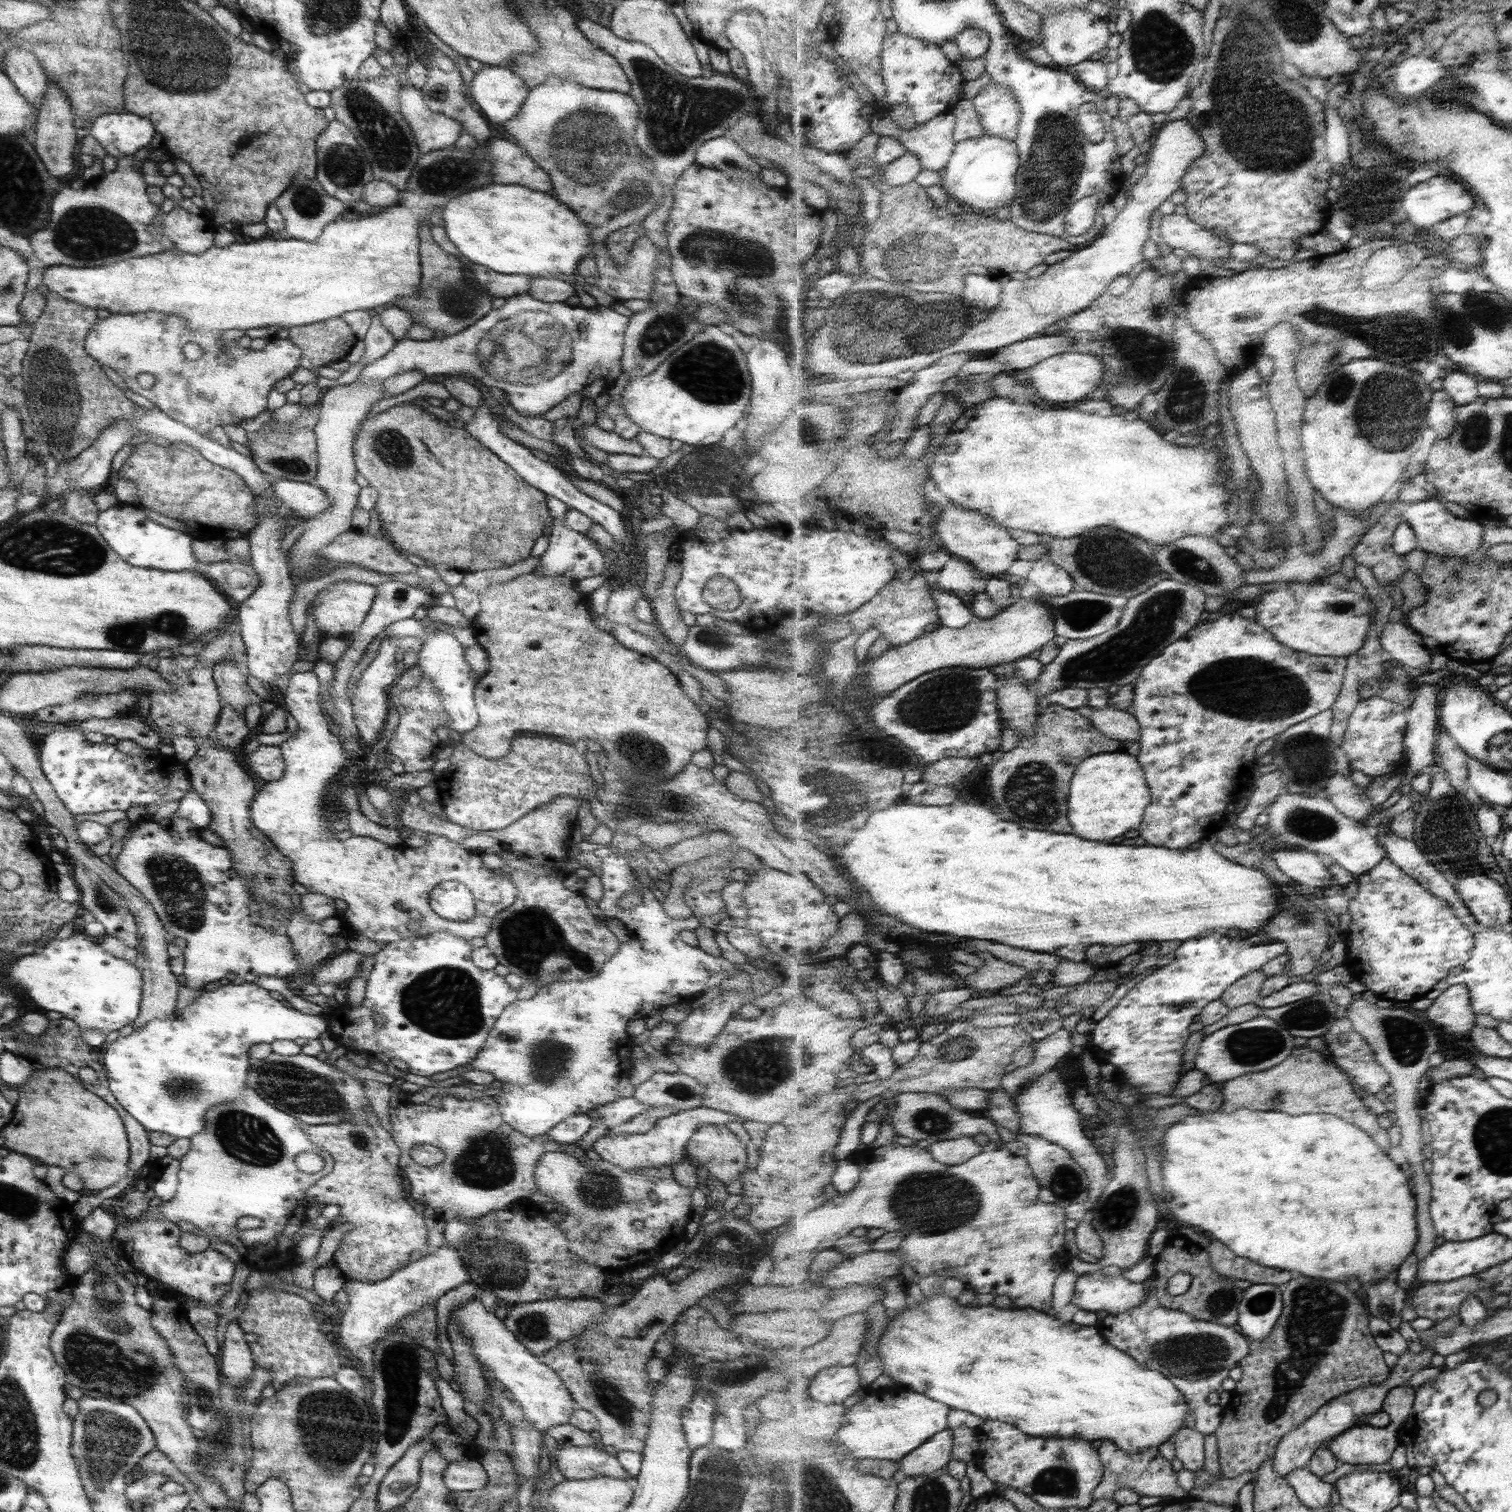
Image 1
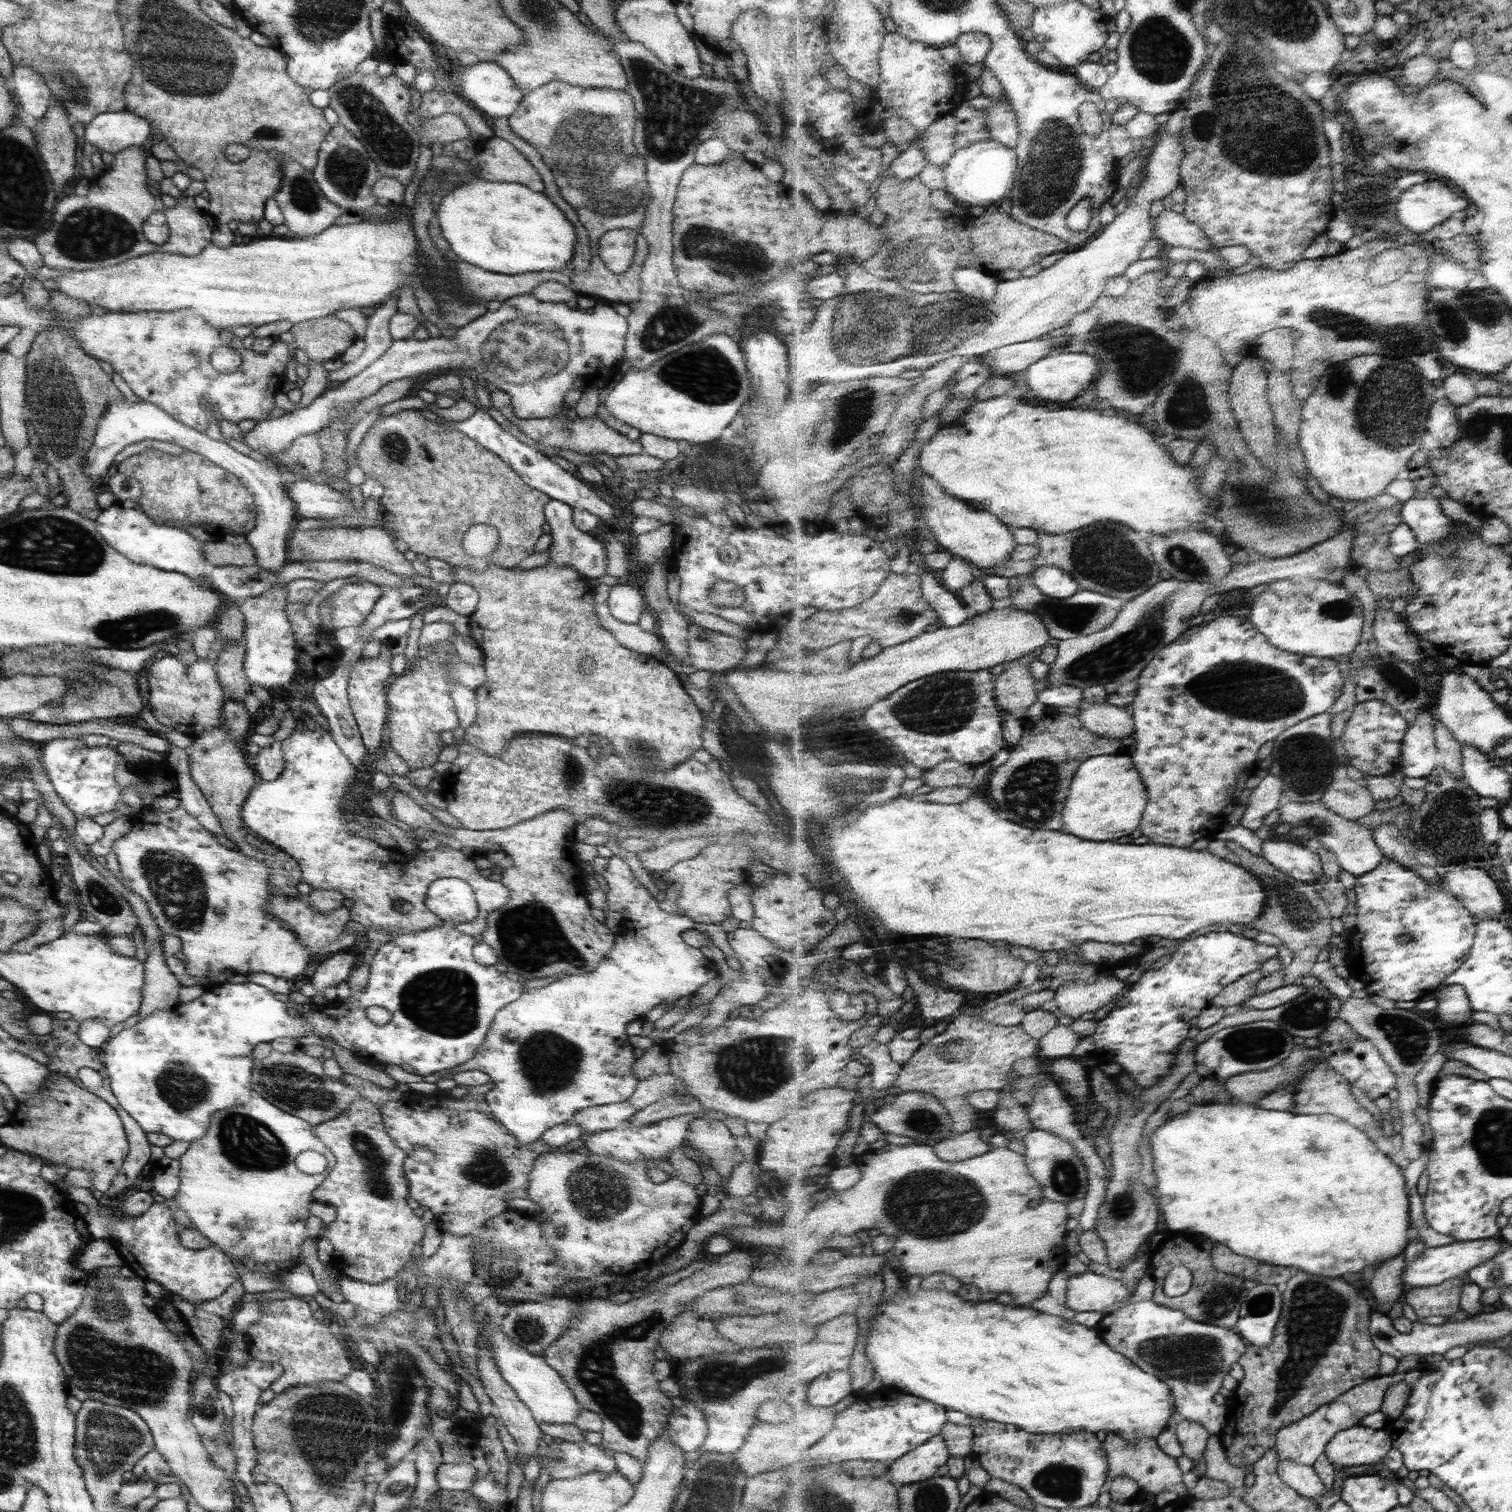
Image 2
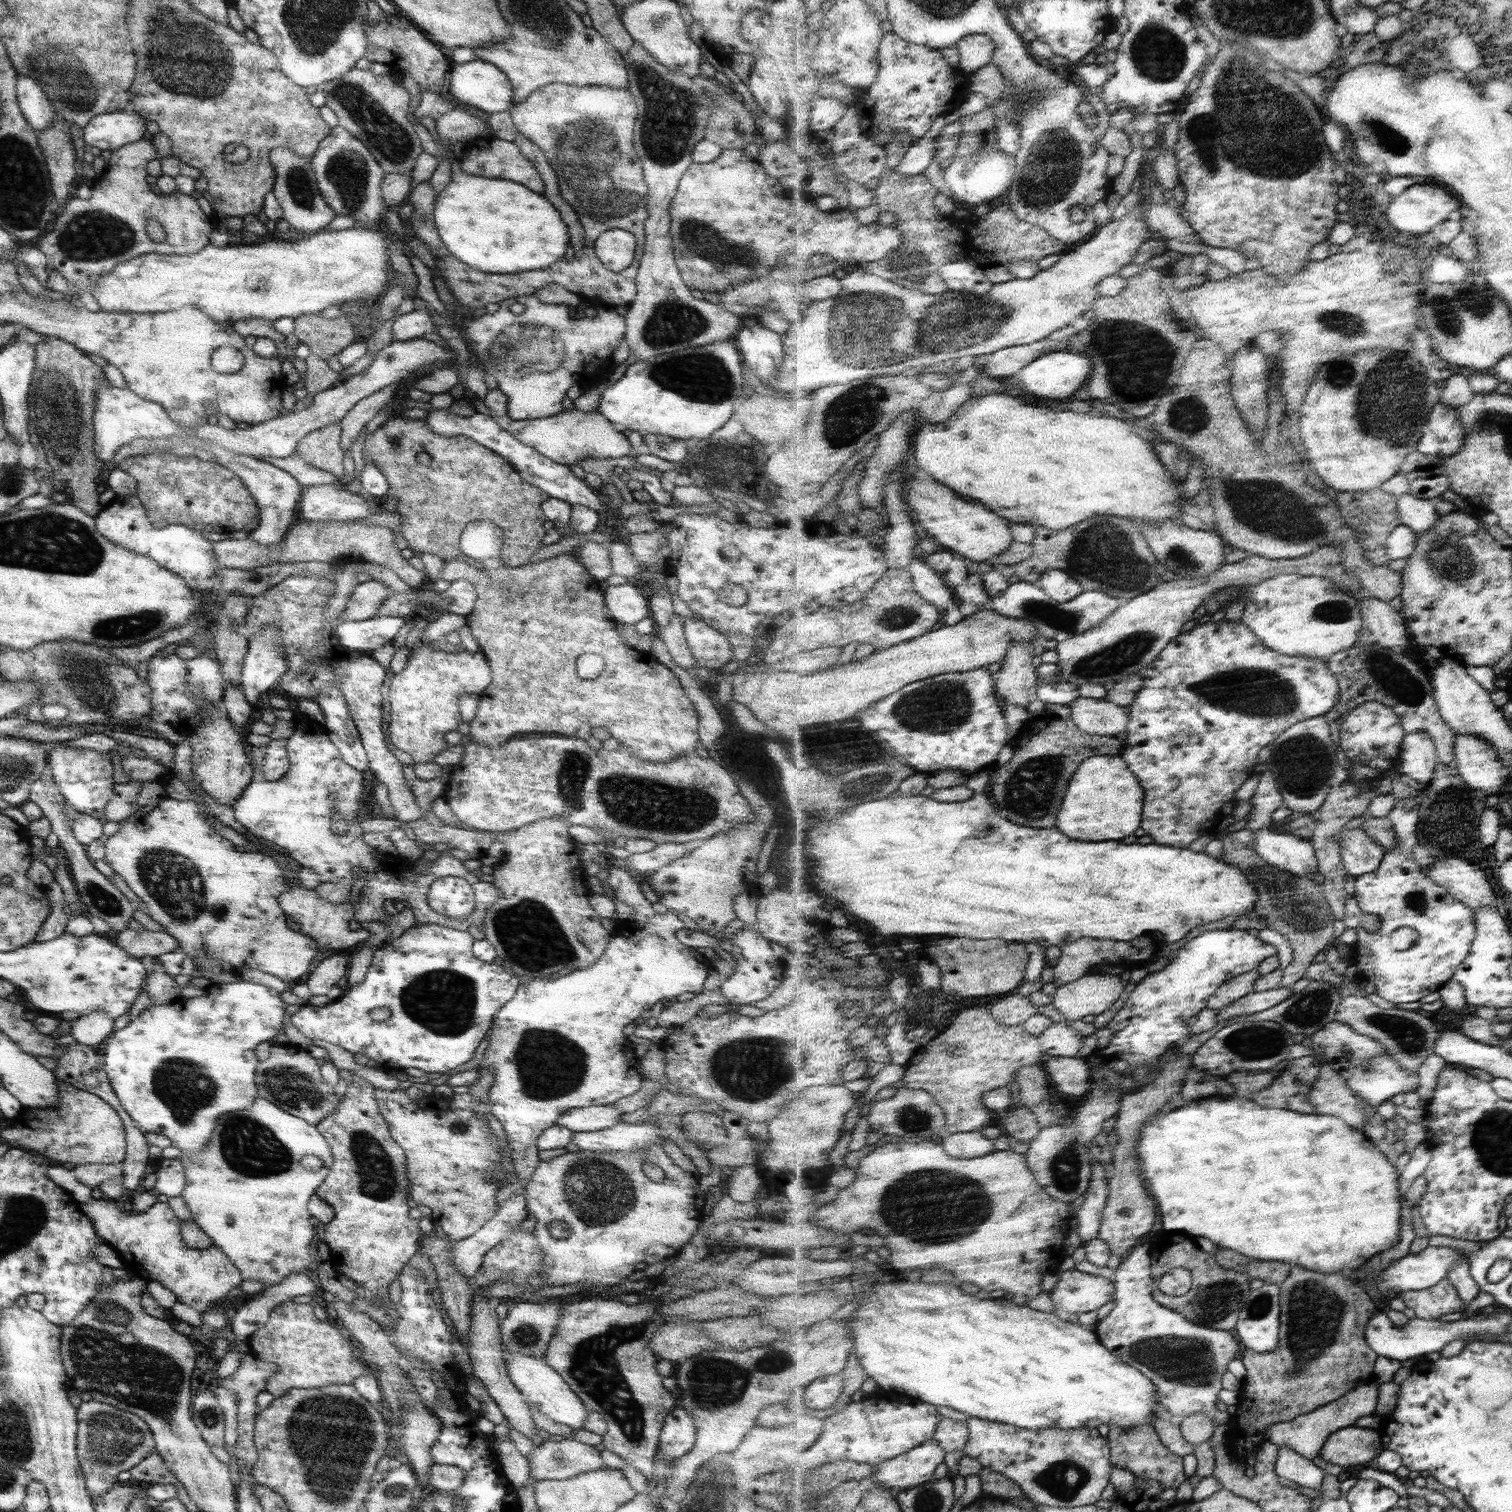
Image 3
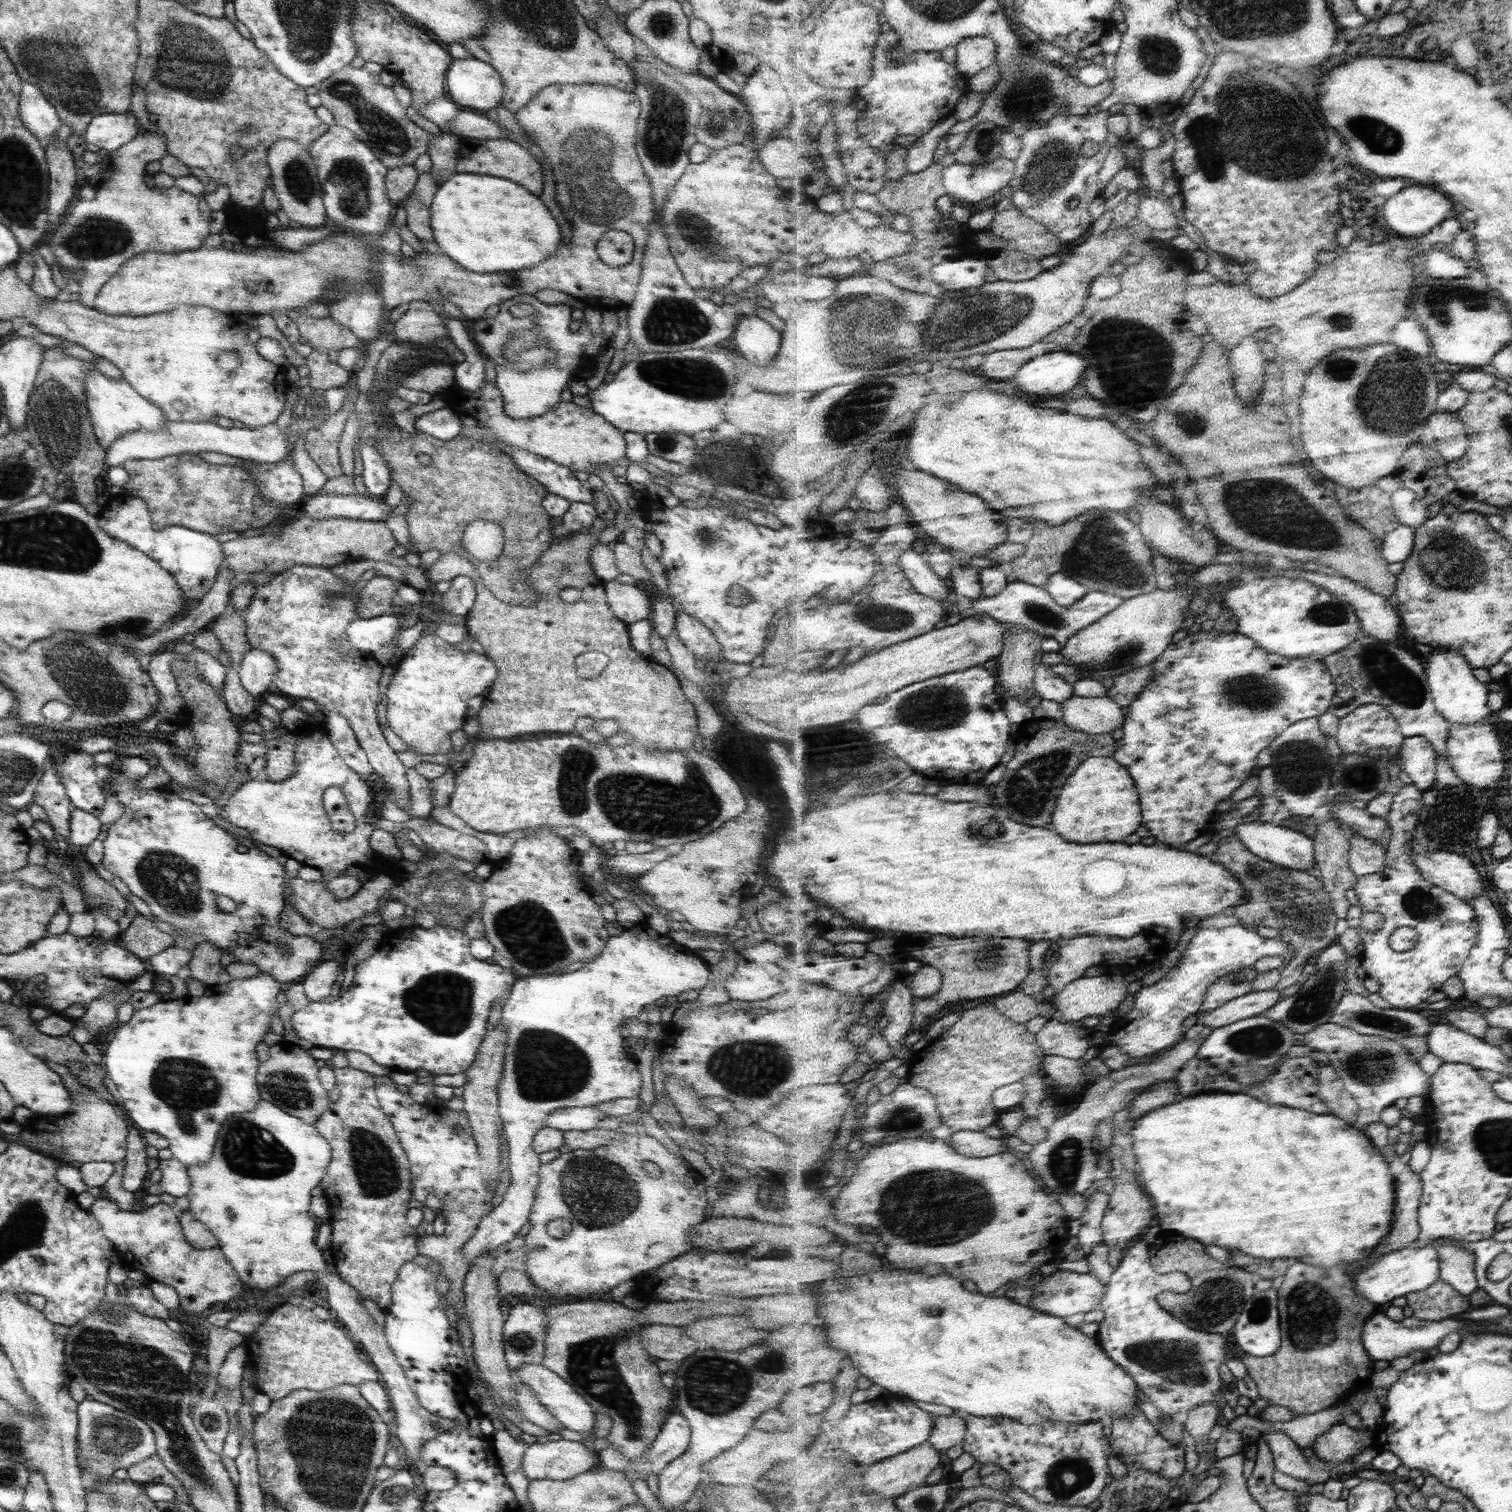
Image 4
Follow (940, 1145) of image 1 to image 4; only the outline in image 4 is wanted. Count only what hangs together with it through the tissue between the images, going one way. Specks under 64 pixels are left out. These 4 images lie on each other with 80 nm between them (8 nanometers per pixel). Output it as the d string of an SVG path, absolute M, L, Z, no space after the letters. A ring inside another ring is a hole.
M963 1130L950 1136L952 1147L963 1156L988 1157L1005 1151L1001 1139L987 1136L985 1132Z

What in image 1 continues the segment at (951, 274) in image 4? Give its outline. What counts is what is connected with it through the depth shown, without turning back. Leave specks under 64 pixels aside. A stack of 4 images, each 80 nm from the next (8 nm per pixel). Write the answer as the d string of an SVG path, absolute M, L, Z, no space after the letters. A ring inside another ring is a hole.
M967 274L962 298L969 306L978 306L983 310L992 310L1002 301L1003 282L996 277L982 274Z

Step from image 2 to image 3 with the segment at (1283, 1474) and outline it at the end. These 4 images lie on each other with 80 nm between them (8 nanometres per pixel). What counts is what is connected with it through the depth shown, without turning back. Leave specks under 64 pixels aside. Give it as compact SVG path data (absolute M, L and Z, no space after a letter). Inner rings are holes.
M1286 1444L1279 1446L1279 1448L1280 1456L1276 1462L1277 1474L1299 1486L1321 1490L1324 1470Z

